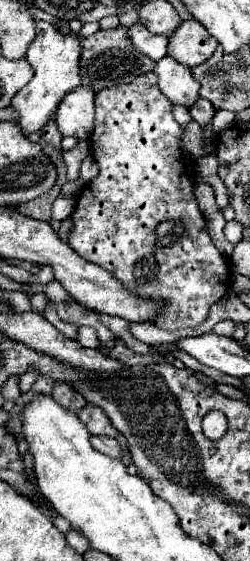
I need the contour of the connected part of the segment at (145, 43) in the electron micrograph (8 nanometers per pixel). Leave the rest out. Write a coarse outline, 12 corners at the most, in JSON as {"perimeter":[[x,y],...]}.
{"perimeter":[[144,24],[128,30],[132,44],[152,60],[168,52],[170,36],[152,34]]}

